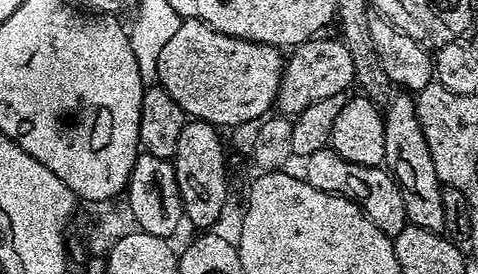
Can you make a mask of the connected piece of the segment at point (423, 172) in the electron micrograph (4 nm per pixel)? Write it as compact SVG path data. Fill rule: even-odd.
M391 95L390 103L384 109L384 164L402 191L407 221L424 230L442 232L446 226L446 211L442 201L444 185L436 174L413 95Z

